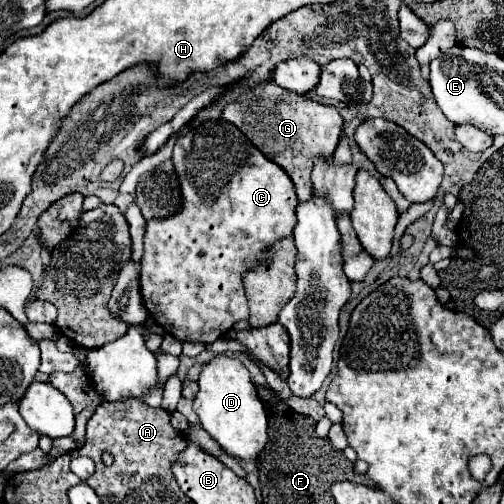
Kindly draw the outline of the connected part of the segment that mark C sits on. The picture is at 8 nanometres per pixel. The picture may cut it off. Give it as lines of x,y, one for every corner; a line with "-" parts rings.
222,118
206,120
198,128
180,136
174,146
172,162
182,184
186,206
182,206
176,216
148,220
140,272
142,302
152,320
180,342
212,344
226,334
232,324
238,320
248,320
242,276
248,268
252,268
252,264
262,262
268,256
266,252
274,242
282,240
284,236
292,236
298,198
286,172
268,160
252,142
248,142
248,138
234,124

